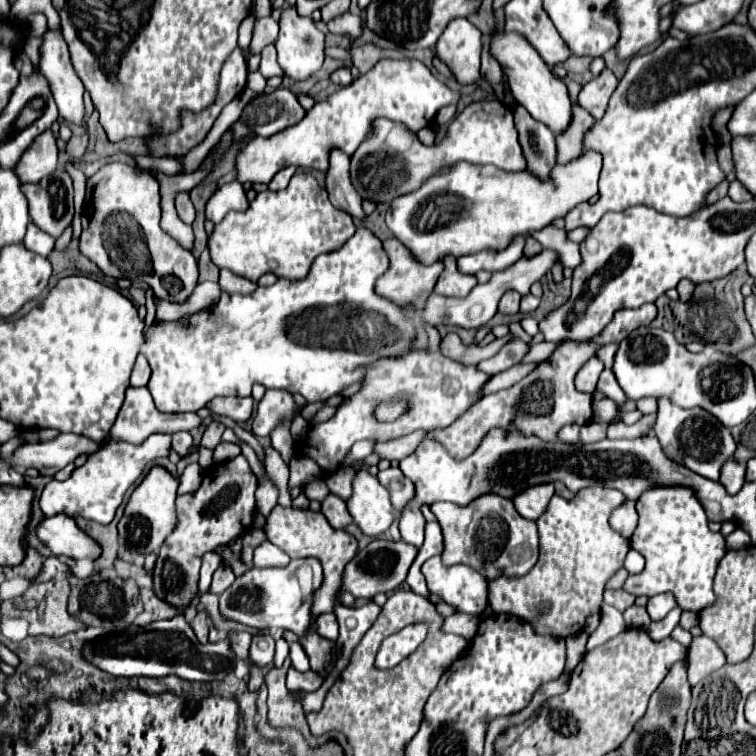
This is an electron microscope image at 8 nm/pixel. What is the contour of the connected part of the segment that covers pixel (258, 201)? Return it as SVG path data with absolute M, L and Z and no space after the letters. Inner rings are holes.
M295 173L287 189L267 189L251 201L247 211L229 211L229 215L215 225L207 247L219 269L229 269L245 279L257 281L269 271L277 277L303 279L317 255L343 247L353 233L355 225L351 215L329 203L327 191L315 177L309 173Z

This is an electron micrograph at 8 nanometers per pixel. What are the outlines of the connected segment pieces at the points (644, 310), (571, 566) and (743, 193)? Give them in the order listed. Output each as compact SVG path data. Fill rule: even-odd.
M645 303L637 309L619 309L613 317L613 321L597 335L597 339L589 339L593 343L615 343L623 341L631 331L649 325L657 317L657 307L655 303Z
M587 487L581 489L573 499L563 499L559 495L553 495L545 513L541 519L537 519L539 529L539 561L535 567L521 577L497 577L489 581L489 607L485 609L484 615L499 615L511 613L521 619L531 621L539 633L551 633L551 635L571 635L579 633L581 627L587 621L587 615L595 615L601 609L603 601L603 589L605 581L623 567L625 553L629 551L629 541L623 539L617 531L609 525L609 515L615 507L619 507L625 501L625 495L617 489L607 487ZM543 603L551 603L549 613L539 615L539 607Z
M737 180L730 183L728 196L735 202L745 202L753 198L753 195Z

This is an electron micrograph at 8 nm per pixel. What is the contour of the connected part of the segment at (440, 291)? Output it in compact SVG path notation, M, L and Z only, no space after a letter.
M445 257L441 259L441 263L443 263L443 273L439 275L439 281L435 285L437 295L465 297L477 285L477 279L473 275L463 275L457 271L453 257Z

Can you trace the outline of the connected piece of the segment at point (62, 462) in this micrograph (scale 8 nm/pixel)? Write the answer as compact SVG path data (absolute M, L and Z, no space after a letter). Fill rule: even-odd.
M61 433L57 439L47 441L47 443L27 443L21 445L13 457L11 463L15 467L19 467L21 471L35 467L39 469L41 475L49 475L53 477L59 469L63 469L65 465L73 463L81 453L91 455L93 451L101 449L105 443L93 443L87 437L81 435L65 435Z

